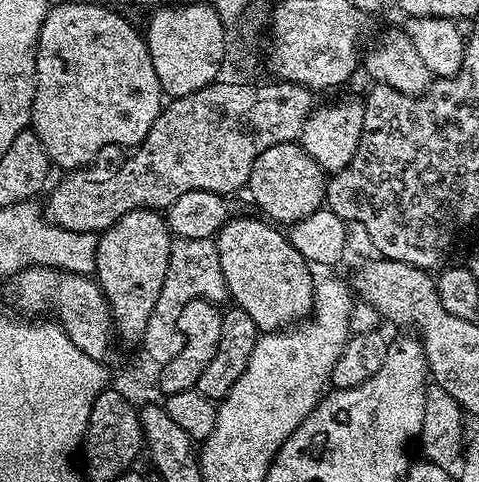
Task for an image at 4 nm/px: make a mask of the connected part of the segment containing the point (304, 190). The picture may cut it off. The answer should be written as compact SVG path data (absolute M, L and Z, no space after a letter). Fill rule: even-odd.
M287 141L266 147L266 151L254 159L254 171L250 171L246 189L252 192L253 203L269 222L291 227L325 204L326 174L318 167L318 163L314 163L314 159L310 159L310 155L306 155L299 143Z

